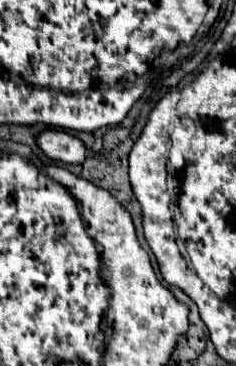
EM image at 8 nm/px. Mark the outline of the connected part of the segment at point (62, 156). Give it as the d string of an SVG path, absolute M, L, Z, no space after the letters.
M45 129L37 135L37 145L53 161L83 163L85 159L85 145L65 131Z

